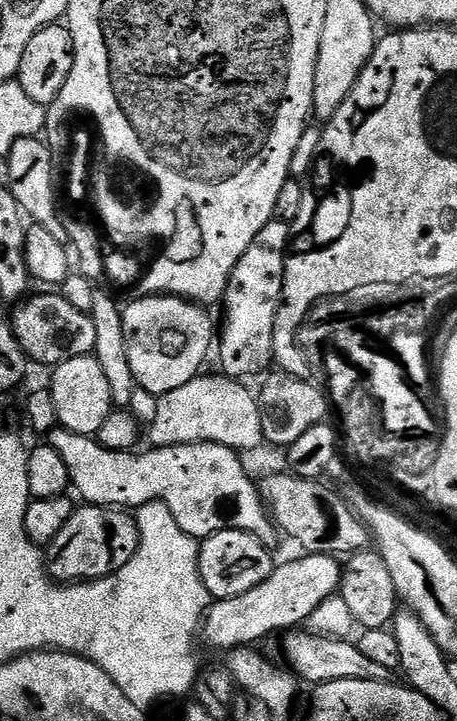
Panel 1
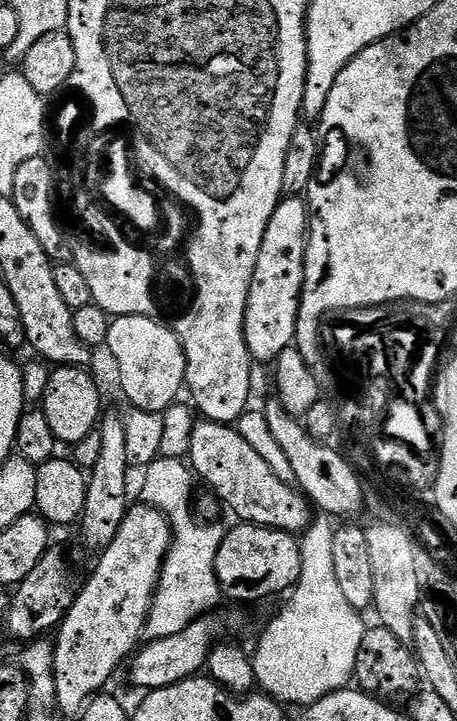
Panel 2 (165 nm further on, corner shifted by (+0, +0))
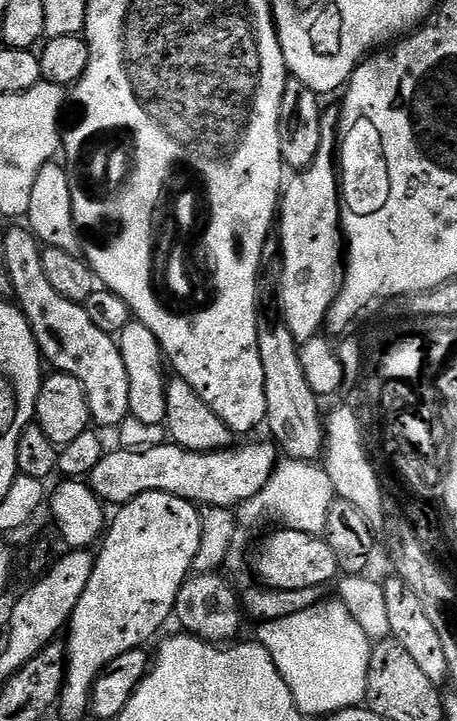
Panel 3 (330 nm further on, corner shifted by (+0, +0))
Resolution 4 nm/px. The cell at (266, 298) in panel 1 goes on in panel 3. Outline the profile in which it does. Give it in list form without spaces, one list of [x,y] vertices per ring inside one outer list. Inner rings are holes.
[[[328,110],[322,118],[322,142],[314,162],[283,185],[278,205],[278,243],[282,264],[278,307],[290,334],[299,345],[321,335],[342,279],[337,152],[338,116],[335,111]]]

